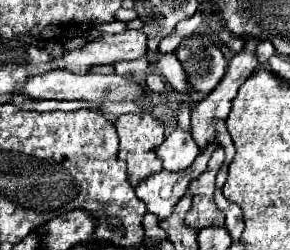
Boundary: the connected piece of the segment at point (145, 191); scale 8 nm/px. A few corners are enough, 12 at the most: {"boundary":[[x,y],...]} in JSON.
{"boundary":[[218,142],[182,172],[160,170],[136,186],[158,218],[168,218],[190,180],[206,170]]}

